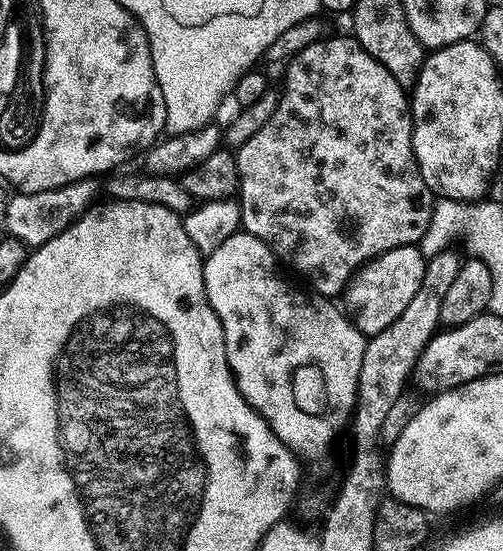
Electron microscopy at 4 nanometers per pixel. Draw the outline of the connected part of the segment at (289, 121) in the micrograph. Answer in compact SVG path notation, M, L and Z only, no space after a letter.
M330 34L327 35L324 40L318 40L315 44L304 46L304 50L300 50L295 56L290 57L285 68L286 81L284 81L283 84L280 84L278 105L272 114L272 118L268 118L268 122L264 122L264 126L260 126L258 133L252 138L248 138L248 142L244 142L236 152L236 159L238 162L238 196L240 197L240 203L242 205L242 228L248 234L252 234L256 238L263 240L264 243L274 251L275 257L277 257L283 265L291 264L291 266L311 284L309 287L313 289L317 295L334 298L337 297L337 292L339 295L339 293L345 289L350 281L350 277L353 276L366 261L374 260L380 254L384 254L388 250L396 250L400 246L418 244L424 238L424 230L428 230L428 222L432 222L432 210L436 203L436 197L434 191L428 186L428 182L424 182L424 178L420 174L418 163L414 157L414 147L412 146L414 119L410 117L410 101L408 99L407 89L402 88L400 82L396 82L396 78L392 78L392 74L388 74L388 70L384 70L384 66L380 66L380 62L376 62L376 58L372 58L372 54L368 54L368 50L364 50L364 46L360 46L360 42L354 39L353 35L346 34L346 36L334 36L334 34Z

